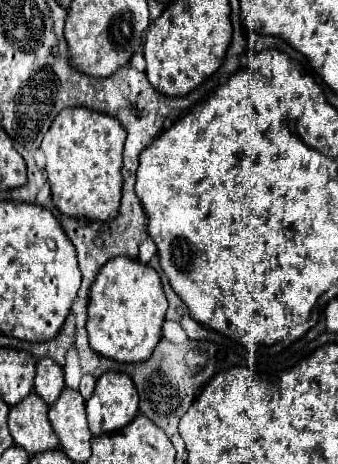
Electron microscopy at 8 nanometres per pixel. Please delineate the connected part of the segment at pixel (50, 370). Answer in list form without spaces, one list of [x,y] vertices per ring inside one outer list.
[[[42,358],[36,364],[36,378],[34,378],[36,394],[50,406],[58,400],[64,390],[64,370],[52,358]]]

